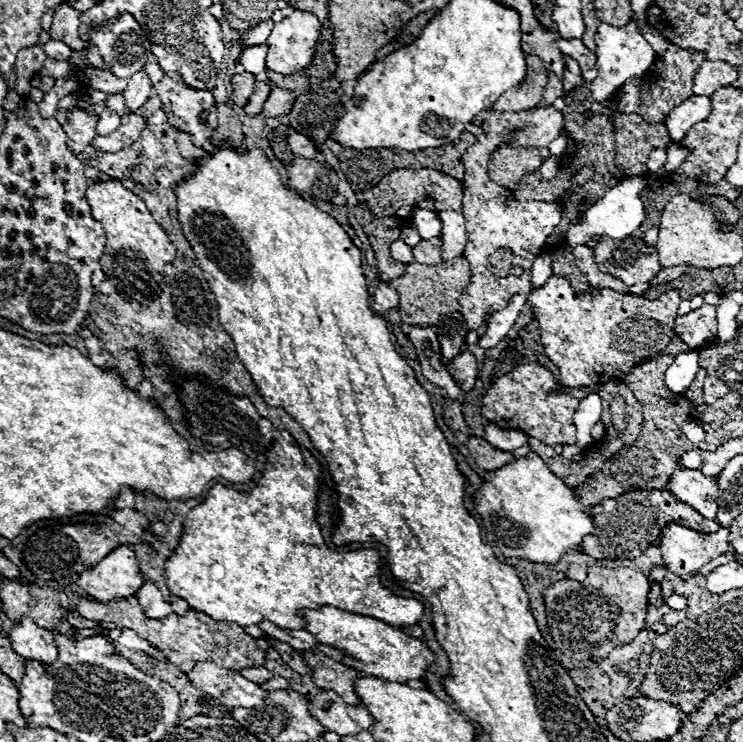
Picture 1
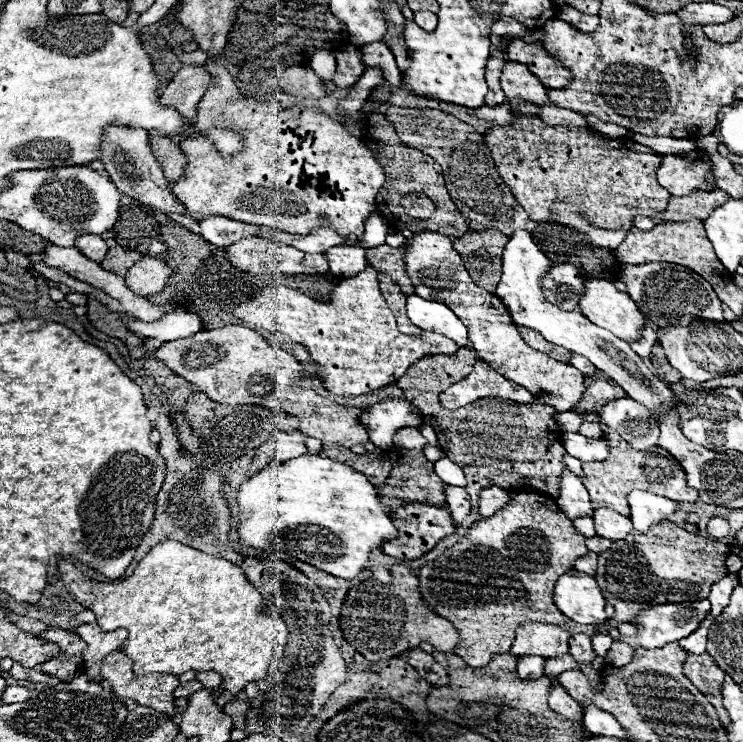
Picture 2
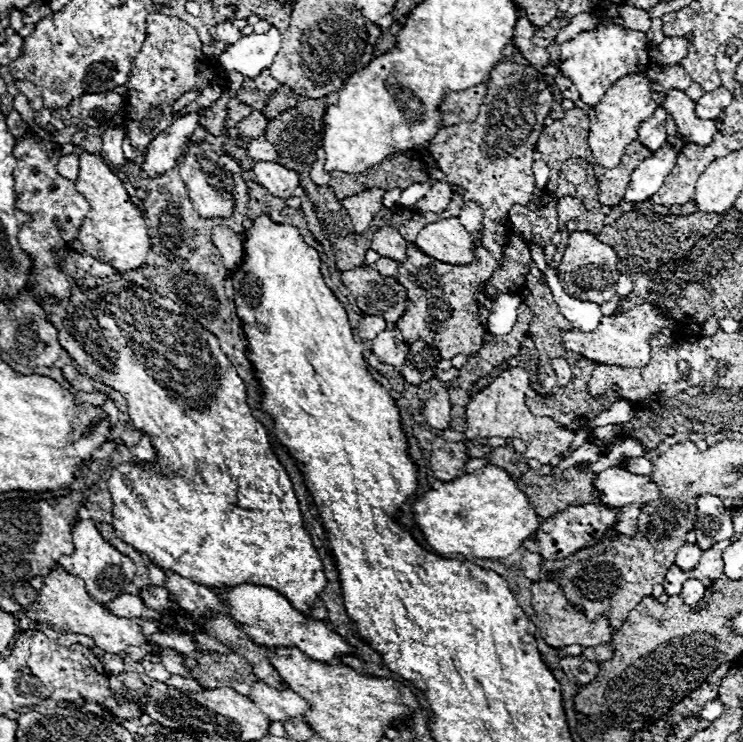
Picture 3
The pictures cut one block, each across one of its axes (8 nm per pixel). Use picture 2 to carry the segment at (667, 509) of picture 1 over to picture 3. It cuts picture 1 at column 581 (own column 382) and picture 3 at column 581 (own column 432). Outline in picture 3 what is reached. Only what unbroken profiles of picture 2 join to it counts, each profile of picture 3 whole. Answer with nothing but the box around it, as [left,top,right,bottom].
[532,504,618,560]

